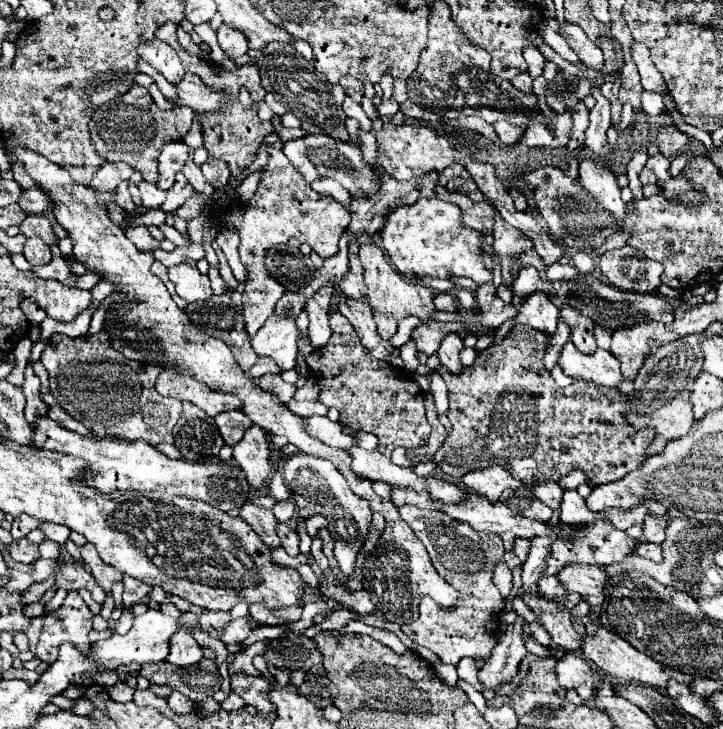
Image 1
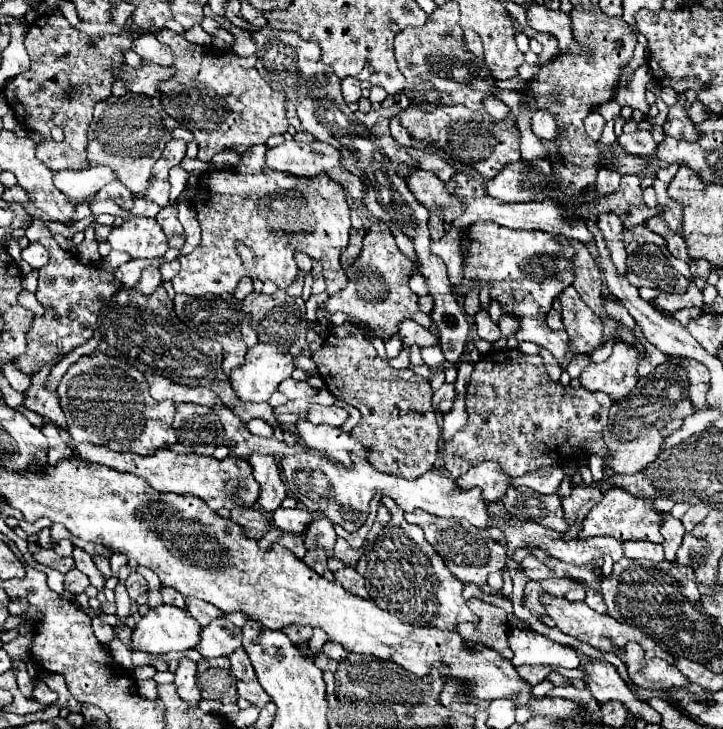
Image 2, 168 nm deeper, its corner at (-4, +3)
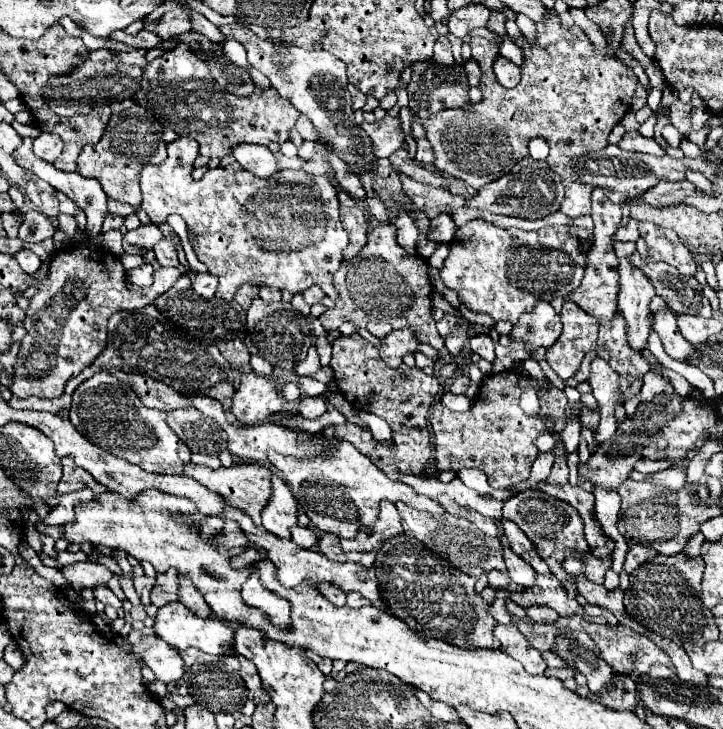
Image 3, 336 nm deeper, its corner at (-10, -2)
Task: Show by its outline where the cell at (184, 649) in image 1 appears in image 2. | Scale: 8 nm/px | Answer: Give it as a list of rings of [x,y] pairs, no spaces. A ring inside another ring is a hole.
[[[183,659],[179,669],[175,671],[175,685],[177,685],[177,695],[189,705],[189,707],[199,707],[201,693],[195,685],[195,661]]]

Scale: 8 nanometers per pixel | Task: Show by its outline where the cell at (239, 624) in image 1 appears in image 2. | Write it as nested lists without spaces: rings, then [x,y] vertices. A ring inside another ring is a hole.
[[[219,617],[203,629],[201,641],[195,649],[205,659],[211,659],[211,657],[225,657],[239,647],[241,647],[241,629],[235,627],[227,617]]]

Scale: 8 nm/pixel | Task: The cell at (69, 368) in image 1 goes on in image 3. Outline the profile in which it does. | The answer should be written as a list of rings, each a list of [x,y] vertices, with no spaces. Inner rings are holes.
[[[97,372],[73,392],[69,420],[91,444],[141,466],[147,472],[181,474],[183,464],[191,458],[191,450],[169,428],[167,412],[147,408],[141,398],[131,392],[129,384],[107,372]]]

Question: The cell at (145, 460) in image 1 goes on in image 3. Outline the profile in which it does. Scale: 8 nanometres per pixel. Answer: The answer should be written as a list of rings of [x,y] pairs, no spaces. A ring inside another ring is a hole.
[[[185,464],[183,466],[183,476],[189,476],[193,480],[197,480],[199,484],[203,484],[205,488],[209,488],[211,492],[217,492],[227,506],[239,508],[243,510],[247,516],[253,518],[253,522],[259,526],[261,524],[261,510],[265,508],[269,496],[271,496],[271,484],[269,484],[269,476],[271,470],[259,464],[233,464],[231,468],[217,468],[217,470],[209,470],[205,466],[197,466],[197,464]]]

